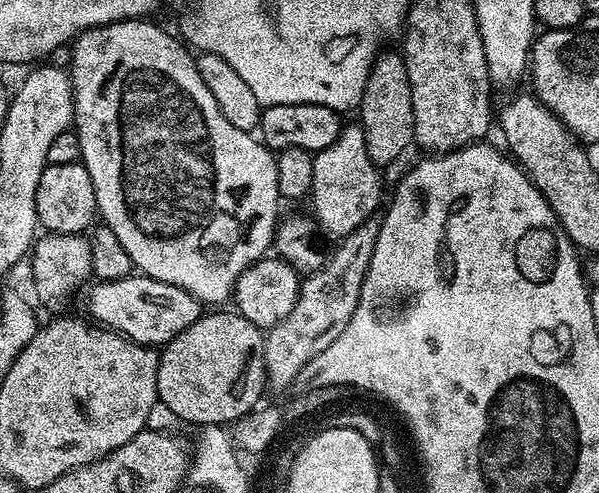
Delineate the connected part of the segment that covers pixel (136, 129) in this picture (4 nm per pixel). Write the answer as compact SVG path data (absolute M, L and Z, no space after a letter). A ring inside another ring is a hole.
M140 17L123 19L120 23L106 23L104 27L91 27L87 31L80 31L74 40L69 74L71 88L75 94L73 127L81 141L81 162L85 169L89 169L89 177L93 177L93 193L98 214L105 226L117 233L117 241L125 245L125 253L129 253L132 264L151 279L185 289L199 300L200 304L223 305L226 304L223 303L226 299L228 302L234 296L241 273L245 273L245 269L258 259L264 258L272 250L275 241L275 228L281 222L281 196L277 189L277 169L273 166L273 152L252 132L237 129L237 125L232 125L225 113L217 109L217 100L213 93L209 93L205 81L201 81L201 73L197 73L195 55L174 34L171 36L165 28L147 22L151 21ZM175 103L179 103L179 123L175 123Z

